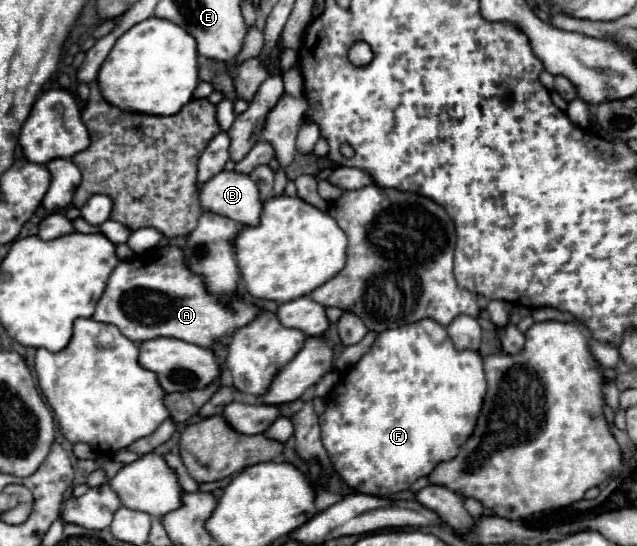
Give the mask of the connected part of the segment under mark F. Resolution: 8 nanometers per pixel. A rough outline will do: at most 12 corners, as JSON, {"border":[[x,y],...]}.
{"border":[[430,318],[386,330],[334,388],[322,444],[384,498],[454,458],[482,356]]}

